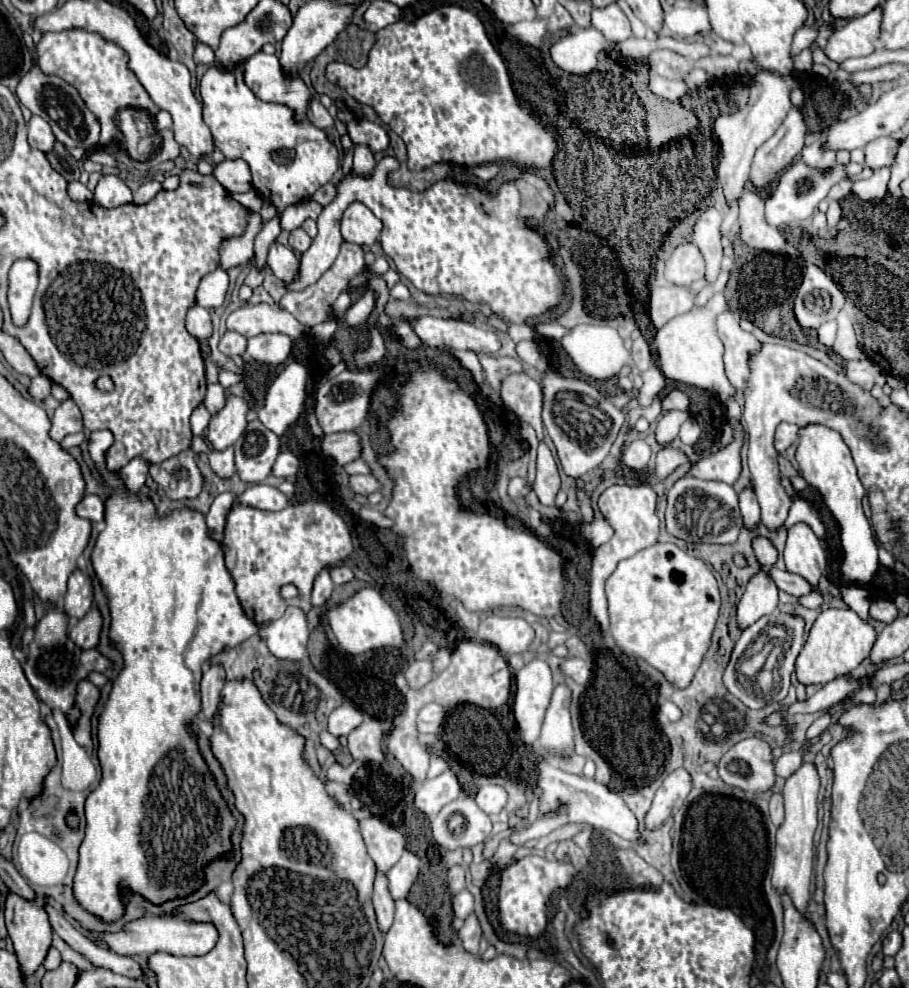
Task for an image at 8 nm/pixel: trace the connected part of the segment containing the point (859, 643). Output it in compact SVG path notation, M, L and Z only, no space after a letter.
M827 608L819 614L815 620L811 634L797 658L795 672L797 680L803 684L825 684L835 680L837 676L843 676L845 672L857 668L867 656L875 642L877 634L869 620L859 618L859 614L851 608Z

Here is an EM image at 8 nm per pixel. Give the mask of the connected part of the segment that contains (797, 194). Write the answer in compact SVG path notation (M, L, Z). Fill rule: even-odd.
M797 158L791 166L787 166L781 172L781 176L775 182L775 186L771 186L763 194L763 200L765 200L765 220L771 226L775 226L775 228L783 228L787 224L799 224L799 222L811 218L813 212L817 210L817 204L823 198L827 198L831 186L837 184L845 174L857 174L857 172L859 172L859 166L857 164L835 164L829 170L817 170L817 168L807 166L801 158ZM799 182L809 182L811 186L807 190L803 190L799 186Z

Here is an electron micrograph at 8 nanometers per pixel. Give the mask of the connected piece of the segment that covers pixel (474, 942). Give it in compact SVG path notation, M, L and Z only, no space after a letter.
M471 912L471 916L465 920L461 932L459 932L459 940L463 942L463 946L477 954L479 952L479 942L481 942L481 926L479 926L479 920L475 916L475 912Z

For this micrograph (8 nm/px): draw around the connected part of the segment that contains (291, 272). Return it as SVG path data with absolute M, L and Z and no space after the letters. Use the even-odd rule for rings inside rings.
M273 242L273 246L269 248L267 266L285 284L291 284L299 274L299 258L293 254L291 248L281 246L279 242Z

